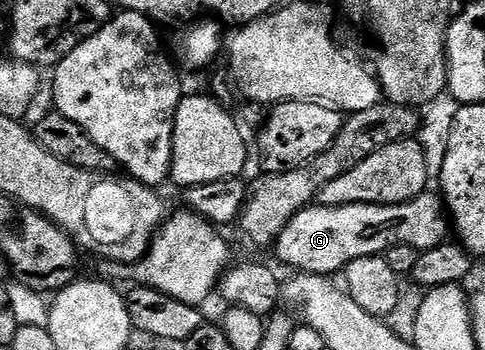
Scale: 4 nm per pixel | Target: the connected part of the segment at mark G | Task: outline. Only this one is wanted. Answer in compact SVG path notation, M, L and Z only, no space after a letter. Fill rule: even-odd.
M424 193L397 205L354 203L340 207L312 205L301 209L281 229L273 254L293 271L305 275L338 276L357 257L383 255L393 245L413 245L419 252L448 242L449 215L438 194Z

